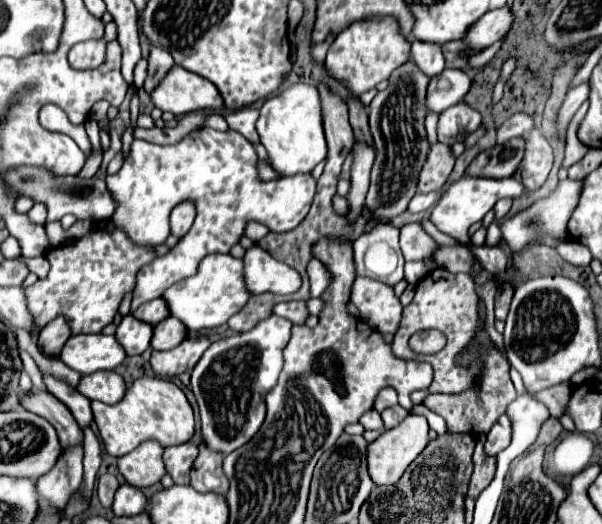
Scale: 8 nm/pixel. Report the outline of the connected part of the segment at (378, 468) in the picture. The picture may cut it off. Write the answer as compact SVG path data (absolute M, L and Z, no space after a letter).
M406 416L398 426L384 430L380 438L376 438L372 444L368 444L368 472L376 486L388 486L396 484L400 476L406 472L406 468L414 462L414 458L426 448L430 442L428 438L428 420L426 416Z

